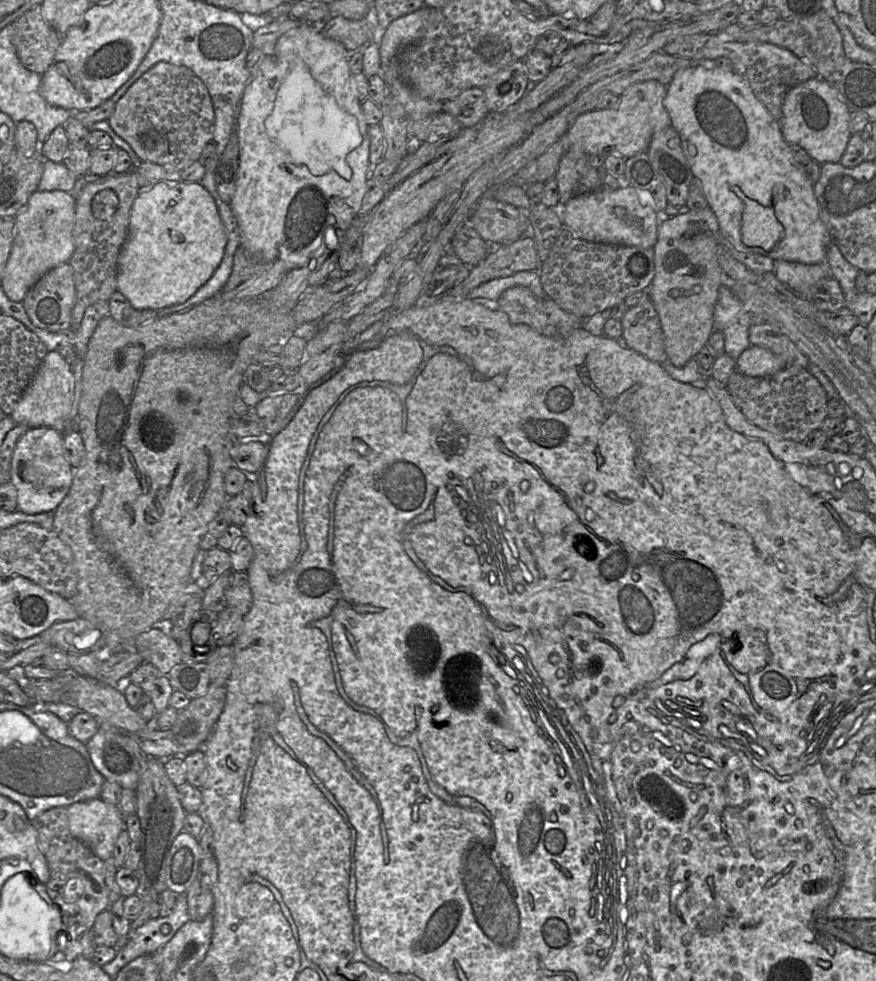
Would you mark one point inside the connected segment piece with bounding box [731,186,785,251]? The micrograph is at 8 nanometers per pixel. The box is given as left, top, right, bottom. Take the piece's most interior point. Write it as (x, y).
(759, 226)

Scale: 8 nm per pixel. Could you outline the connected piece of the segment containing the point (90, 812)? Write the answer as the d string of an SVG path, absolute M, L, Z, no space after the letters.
M100 798L71 804L67 807L68 826L71 834L85 845L103 862L113 857L113 849L119 834L125 829L125 822L118 806L103 802Z

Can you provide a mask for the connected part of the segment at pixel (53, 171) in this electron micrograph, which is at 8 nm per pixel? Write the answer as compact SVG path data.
M45 160L43 174L37 190L61 190L71 193L71 195L77 199L84 185L97 178L99 178L99 176L91 176L90 174L77 178L66 168L63 162L54 163L52 161Z

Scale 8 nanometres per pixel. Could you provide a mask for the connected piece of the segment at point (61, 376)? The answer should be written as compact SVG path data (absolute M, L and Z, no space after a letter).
M56 350L49 351L11 414L14 422L29 428L53 427L69 415L75 394L75 377L67 360Z

